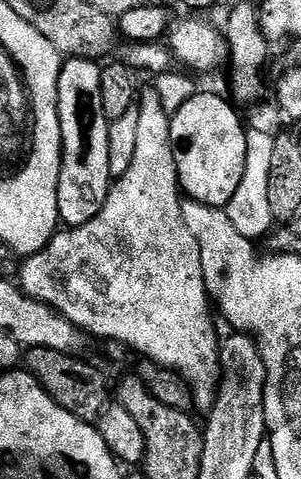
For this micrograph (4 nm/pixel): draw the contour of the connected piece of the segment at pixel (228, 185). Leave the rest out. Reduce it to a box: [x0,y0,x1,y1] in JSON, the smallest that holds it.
[170,92,252,209]

